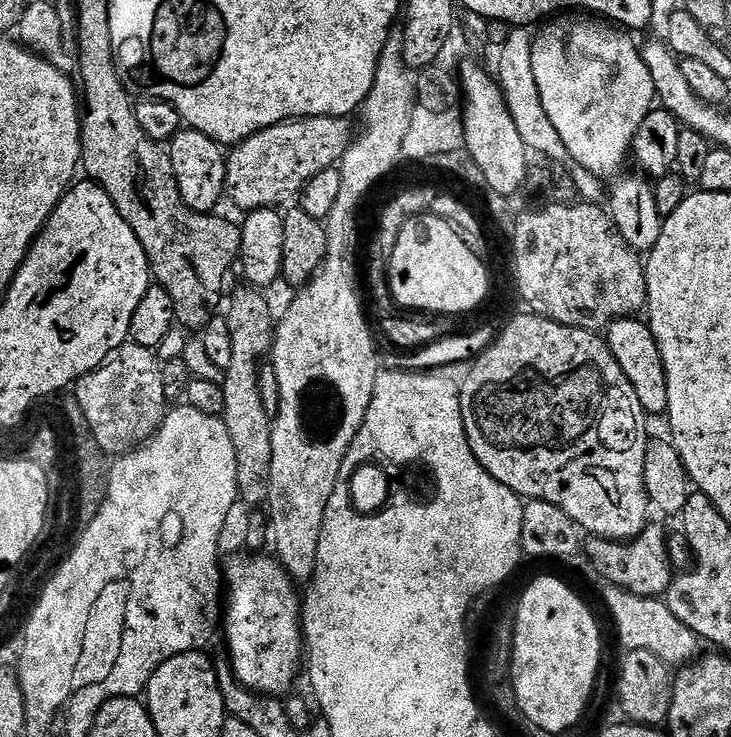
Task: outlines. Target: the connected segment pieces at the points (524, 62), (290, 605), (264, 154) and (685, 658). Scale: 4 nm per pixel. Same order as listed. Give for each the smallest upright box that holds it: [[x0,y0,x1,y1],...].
[[498,26,570,164],[226,555,306,698],[227,116,354,210],[600,581,699,668]]

